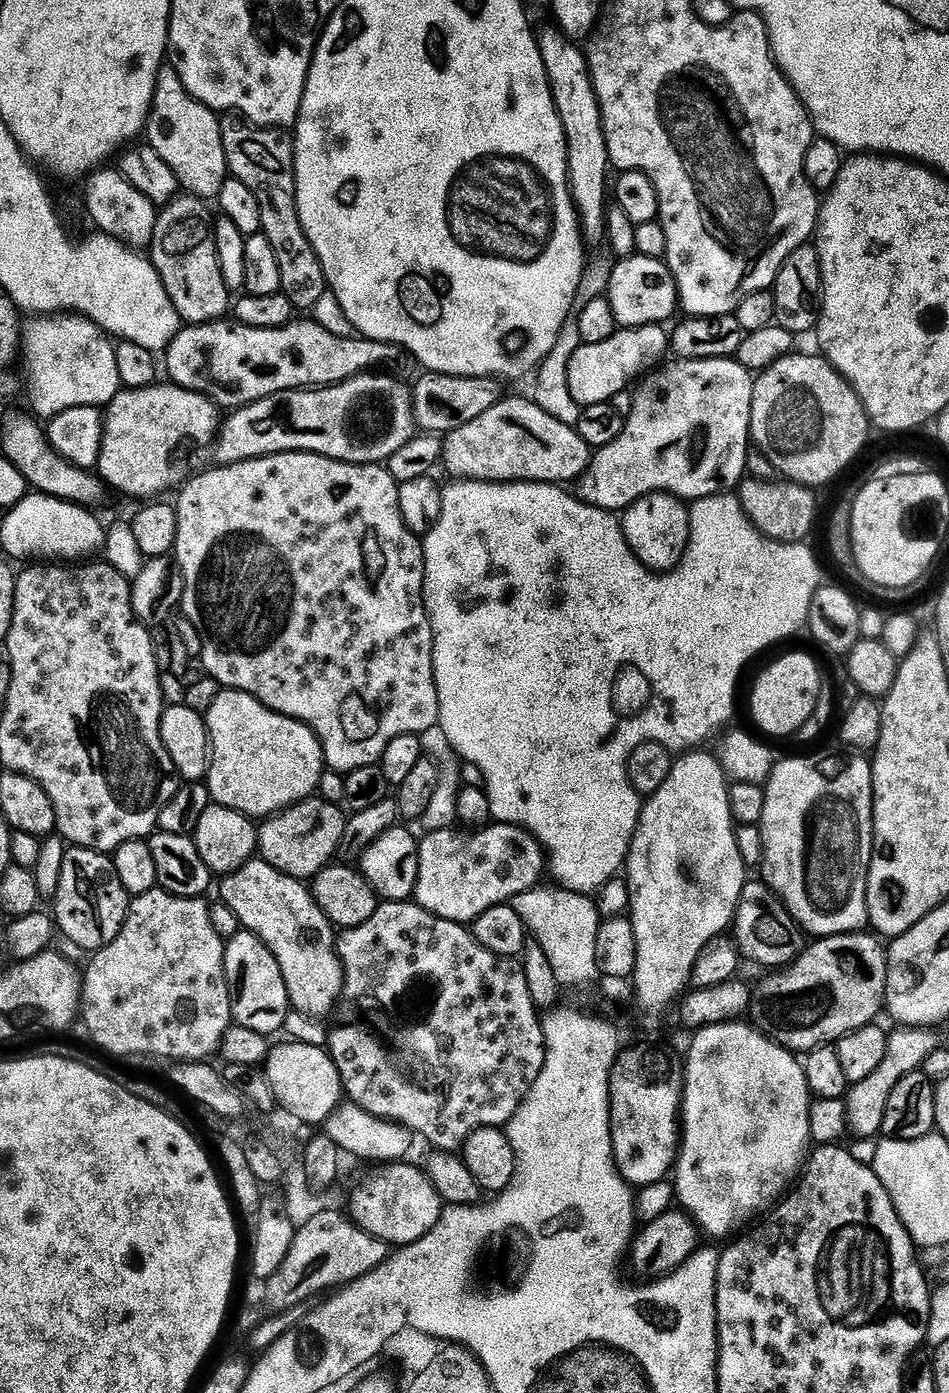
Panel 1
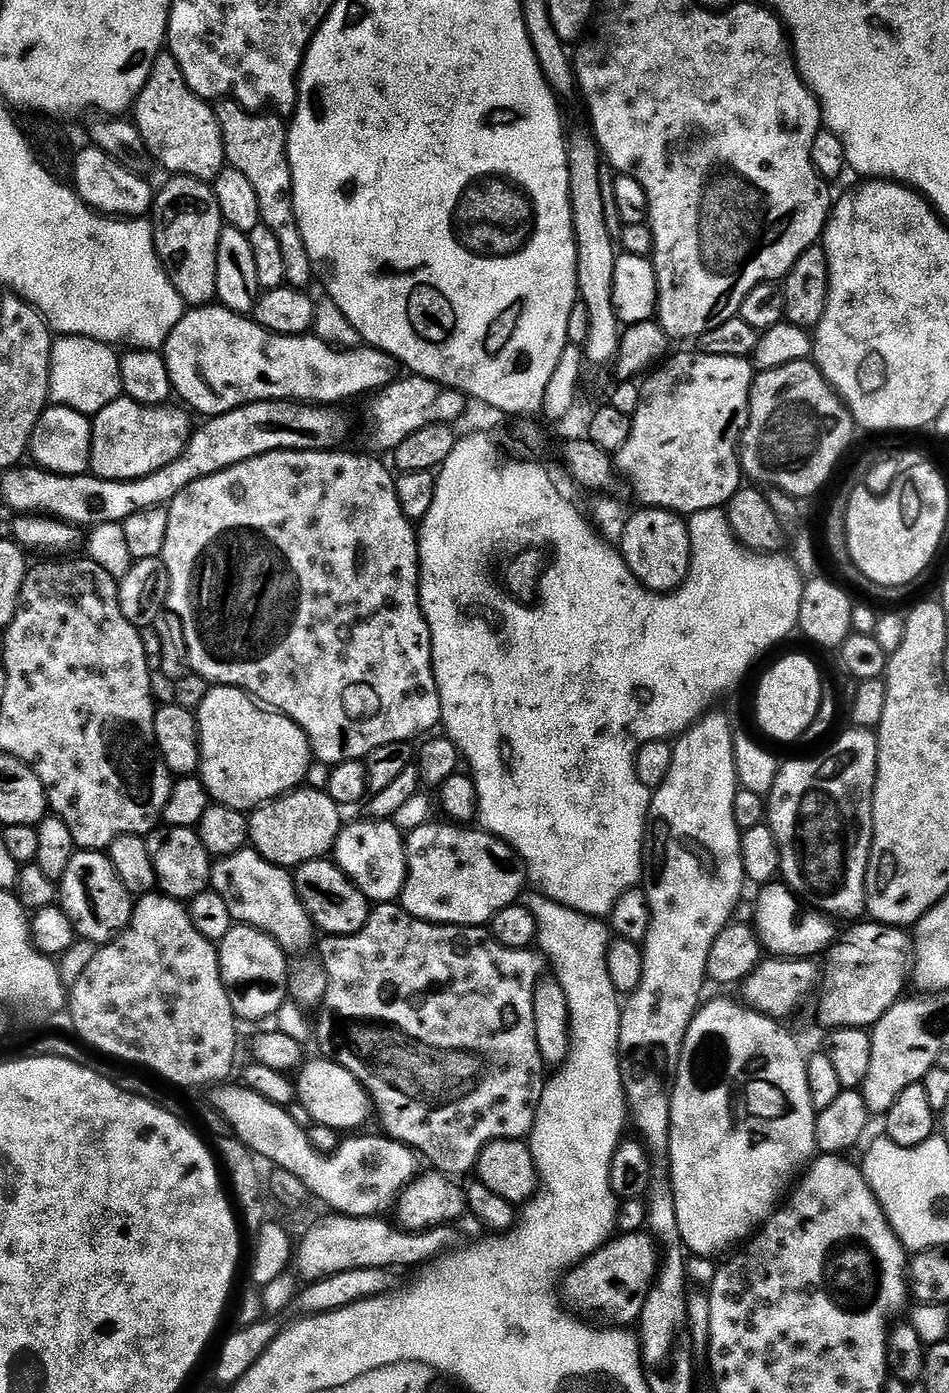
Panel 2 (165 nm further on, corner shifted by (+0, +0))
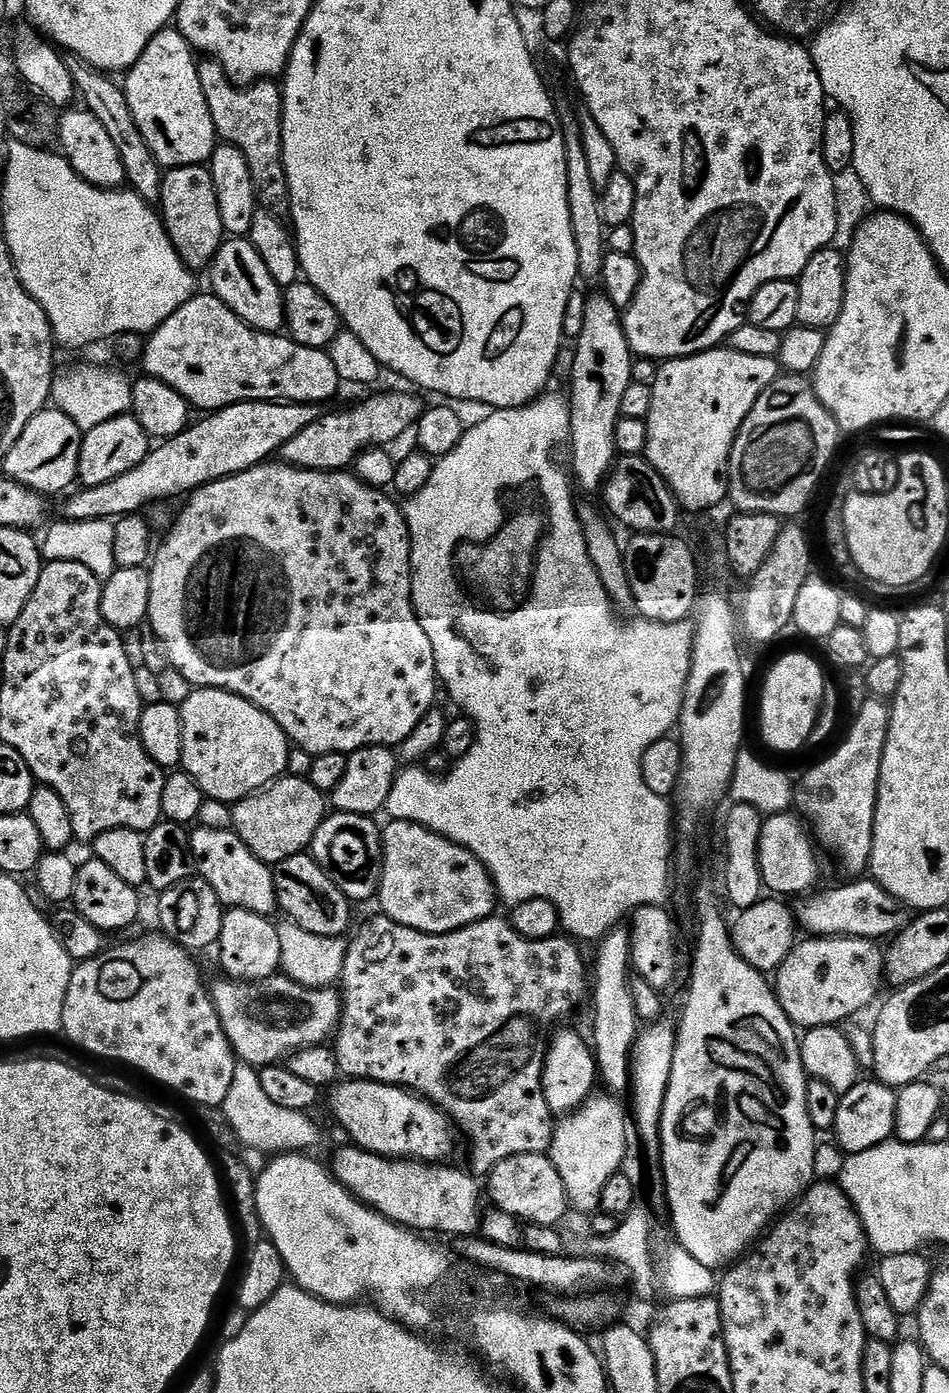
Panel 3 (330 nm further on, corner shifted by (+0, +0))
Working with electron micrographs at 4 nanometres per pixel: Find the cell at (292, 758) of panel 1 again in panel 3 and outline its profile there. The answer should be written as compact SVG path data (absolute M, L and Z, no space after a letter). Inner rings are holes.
M196 688L190 694L190 698L186 698L186 702L179 705L180 717L184 723L184 763L183 771L188 772L198 782L198 786L204 791L205 797L209 800L221 800L223 804L233 805L238 800L247 800L249 796L265 789L269 784L280 779L288 770L288 753L290 751L290 741L286 733L278 726L278 722L274 722L274 718L270 718L270 714L266 714L258 706L254 706L246 698L236 696L232 692L223 692L221 688Z

